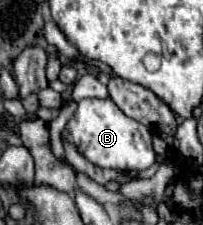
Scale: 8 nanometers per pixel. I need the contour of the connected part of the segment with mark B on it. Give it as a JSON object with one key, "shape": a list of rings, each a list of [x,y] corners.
{"shape":[[[82,99],[68,121],[62,139],[74,143],[98,167],[144,171],[156,161],[152,135],[154,131],[150,127],[126,117],[112,99]]]}

